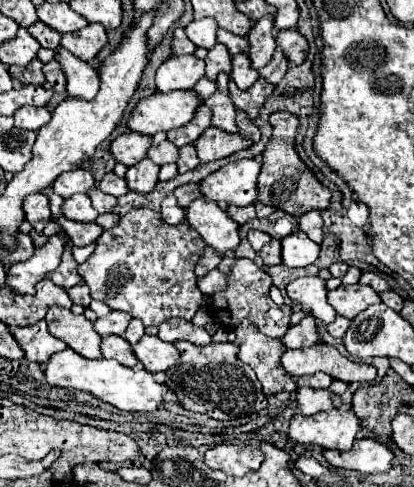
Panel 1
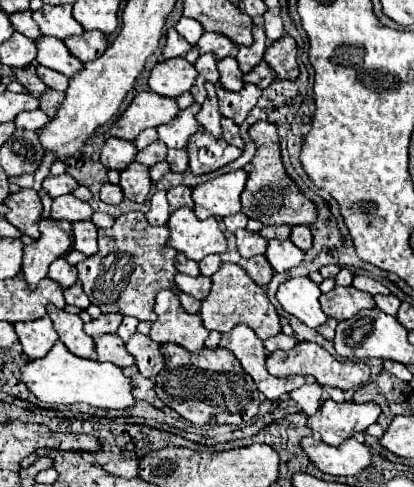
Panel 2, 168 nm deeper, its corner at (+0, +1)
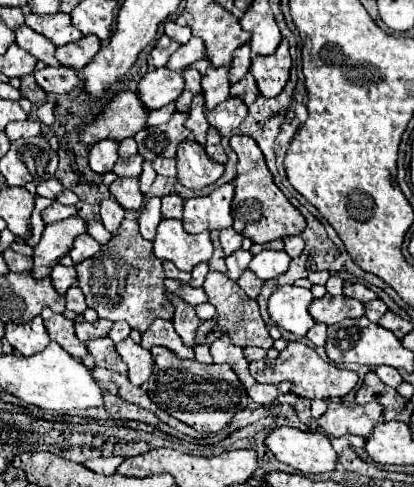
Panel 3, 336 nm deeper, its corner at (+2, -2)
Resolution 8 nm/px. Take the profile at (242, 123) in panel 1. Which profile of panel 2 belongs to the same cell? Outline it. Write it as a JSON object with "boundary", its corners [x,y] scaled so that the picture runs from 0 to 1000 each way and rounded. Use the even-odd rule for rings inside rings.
{"boundary":[[[539,242],[539,246],[534,246],[534,259],[539,259],[539,287],[548,287],[553,296],[577,300],[577,304],[592,300],[592,292],[587,292],[587,283],[582,283],[582,275],[577,275],[577,259],[568,259],[563,246]]]}

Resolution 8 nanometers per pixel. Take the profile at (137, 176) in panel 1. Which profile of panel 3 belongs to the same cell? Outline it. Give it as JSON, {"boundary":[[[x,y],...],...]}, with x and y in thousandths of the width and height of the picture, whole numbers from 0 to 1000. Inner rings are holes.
{"boundary":[[[283,363],[268,380],[263,380],[268,400],[278,405],[278,413],[297,425],[297,429],[321,429],[331,433],[345,421],[345,396],[336,392],[336,376],[331,368],[302,368],[302,363]]]}

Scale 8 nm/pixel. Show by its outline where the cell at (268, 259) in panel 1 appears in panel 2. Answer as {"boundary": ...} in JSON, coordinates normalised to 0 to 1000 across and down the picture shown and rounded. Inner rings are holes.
{"boundary":[[[635,522],[592,534],[592,538],[587,538],[587,550],[597,554],[597,563],[601,563],[626,587],[645,587],[645,583],[655,579],[655,571],[659,571],[659,550],[655,550],[650,534],[645,534]]]}

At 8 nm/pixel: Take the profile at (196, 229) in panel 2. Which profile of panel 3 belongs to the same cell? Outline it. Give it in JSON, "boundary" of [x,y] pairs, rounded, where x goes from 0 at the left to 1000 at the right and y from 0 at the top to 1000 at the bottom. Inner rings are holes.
{"boundary":[[[394,450],[370,491],[370,520],[379,532],[423,540],[432,556],[461,556],[476,540],[495,540],[514,524],[505,474],[461,483],[428,450]]]}

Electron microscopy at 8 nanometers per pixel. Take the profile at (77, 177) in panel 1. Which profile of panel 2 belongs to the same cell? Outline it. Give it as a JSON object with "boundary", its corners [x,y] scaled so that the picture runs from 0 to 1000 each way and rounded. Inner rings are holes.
{"boundary":[[[147,357],[147,361],[114,361],[104,370],[104,386],[118,394],[123,407],[152,402],[152,398],[171,398],[186,386],[186,370],[167,357]]]}

